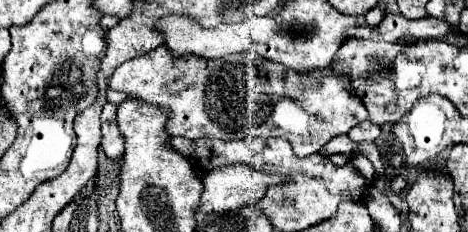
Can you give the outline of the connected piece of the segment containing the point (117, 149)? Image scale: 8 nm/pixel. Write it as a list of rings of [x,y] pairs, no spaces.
[[[106,103],[102,111],[102,145],[100,147],[110,159],[122,157],[124,153],[124,137],[116,125],[116,105],[114,103]]]

